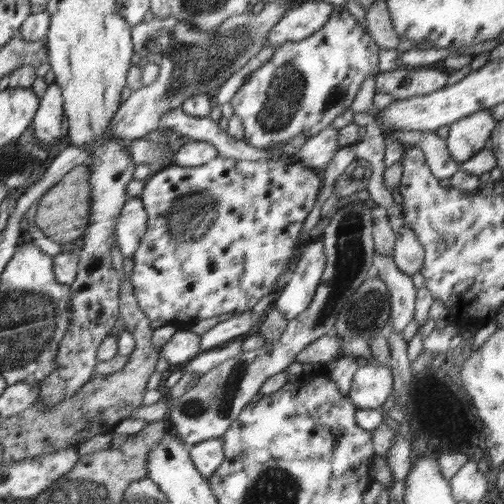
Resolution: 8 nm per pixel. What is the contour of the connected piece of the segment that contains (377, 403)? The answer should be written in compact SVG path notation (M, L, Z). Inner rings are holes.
M362 363L354 373L348 398L360 408L380 409L393 391L393 374L386 365Z

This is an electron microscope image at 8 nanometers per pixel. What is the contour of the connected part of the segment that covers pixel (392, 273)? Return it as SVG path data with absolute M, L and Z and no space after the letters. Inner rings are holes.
M376 253L372 259L373 273L379 276L390 292L391 317L393 327L401 333L414 318L417 290L413 280L404 274L393 261L393 257Z

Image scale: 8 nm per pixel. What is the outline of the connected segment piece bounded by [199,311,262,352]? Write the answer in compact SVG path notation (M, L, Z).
M254 311L238 313L210 328L200 337L201 352L210 351L254 333L261 323L262 316Z

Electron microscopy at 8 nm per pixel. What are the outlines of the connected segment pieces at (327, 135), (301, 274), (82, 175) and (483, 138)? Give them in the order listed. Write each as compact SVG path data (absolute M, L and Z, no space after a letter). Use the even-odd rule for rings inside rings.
M329 126L314 136L307 138L297 152L298 161L306 168L325 170L334 154L341 148L338 144L338 128Z
M307 238L302 243L300 260L291 266L293 275L272 304L287 322L308 308L322 280L326 255L321 238Z
M82 163L81 166L72 168L56 186L46 191L41 196L36 210L35 224L38 228L54 242L63 245L85 235L86 224L91 220L92 172L88 166L84 165L85 163ZM80 226L84 226L84 232L66 232L66 230L74 230Z
M489 109L475 112L452 123L449 135L445 138L452 160L462 164L487 148L497 123Z

